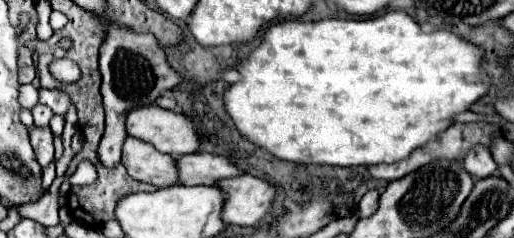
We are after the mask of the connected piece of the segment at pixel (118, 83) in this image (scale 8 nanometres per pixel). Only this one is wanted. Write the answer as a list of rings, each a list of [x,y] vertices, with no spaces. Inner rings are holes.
[[[119,26],[109,28],[107,40],[99,52],[99,70],[103,74],[101,94],[107,116],[105,134],[99,144],[99,160],[105,166],[117,166],[121,162],[121,148],[127,138],[127,114],[141,104],[155,102],[163,92],[171,92],[175,86],[183,82],[183,78],[177,70],[171,68],[163,48],[157,44],[153,34],[137,34],[133,30]]]

